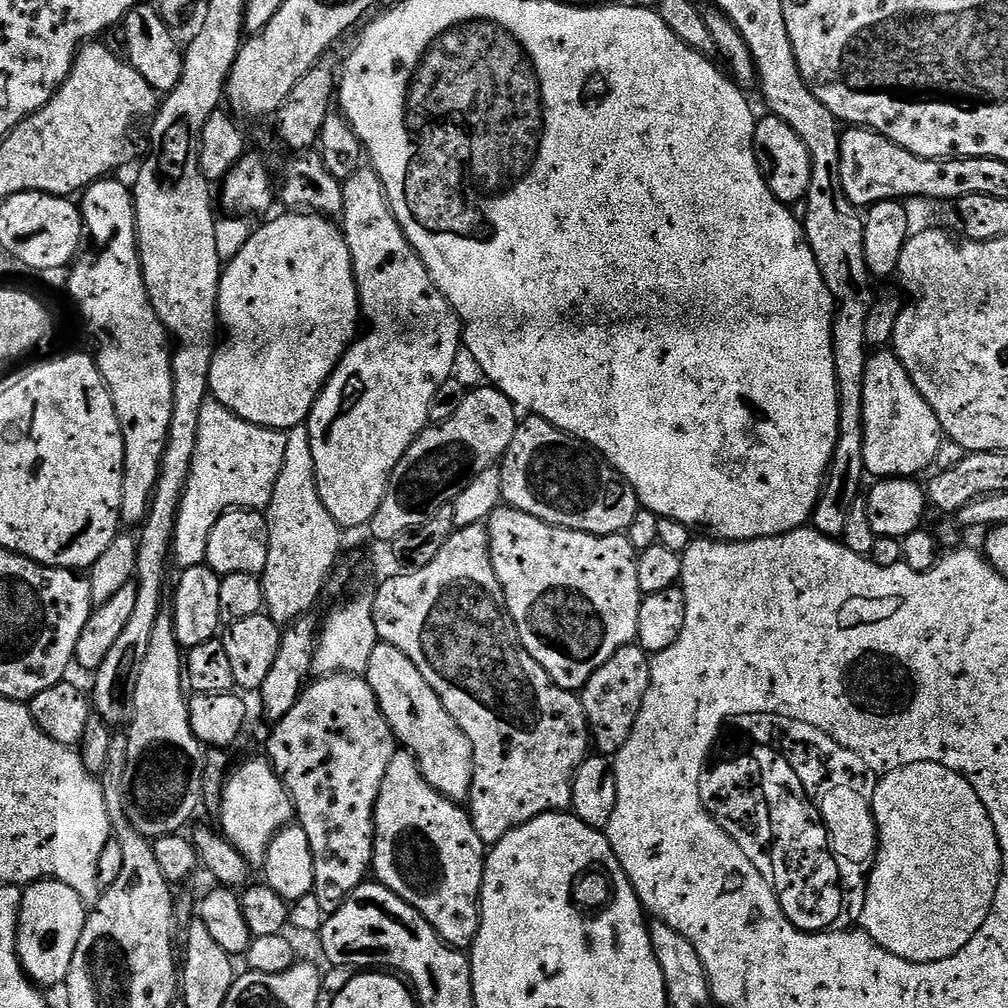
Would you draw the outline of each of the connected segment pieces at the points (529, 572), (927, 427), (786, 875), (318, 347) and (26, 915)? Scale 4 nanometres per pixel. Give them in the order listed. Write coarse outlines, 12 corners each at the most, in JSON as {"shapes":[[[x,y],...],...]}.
{"shapes":[[[486,521],[522,646],[583,689],[636,640],[627,535]],[[891,350],[869,355],[864,470],[916,478],[942,439]],[[763,753],[781,913],[829,931],[845,909],[795,772]],[[289,211],[220,274],[208,390],[303,425],[362,328],[341,225]],[[66,882],[23,889],[16,952],[63,985],[88,913]]]}

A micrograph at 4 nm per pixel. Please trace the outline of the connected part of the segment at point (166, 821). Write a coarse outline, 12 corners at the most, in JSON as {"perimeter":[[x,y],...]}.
{"perimeter":[[172,608],[126,728],[128,821],[175,836],[204,799]]}

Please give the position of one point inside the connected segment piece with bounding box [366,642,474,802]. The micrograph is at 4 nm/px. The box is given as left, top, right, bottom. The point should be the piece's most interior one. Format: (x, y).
(412, 709)

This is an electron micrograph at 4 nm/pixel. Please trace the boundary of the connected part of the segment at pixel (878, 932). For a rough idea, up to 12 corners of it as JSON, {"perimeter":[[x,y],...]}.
{"perimeter":[[962,774],[877,779],[863,931],[910,962],[982,930],[1005,867]]}

